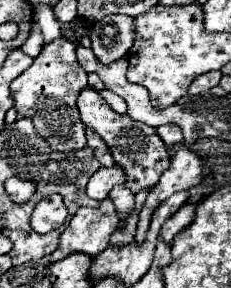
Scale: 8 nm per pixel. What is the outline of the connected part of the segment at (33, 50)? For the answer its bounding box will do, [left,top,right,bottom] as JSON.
[22,22,44,58]

